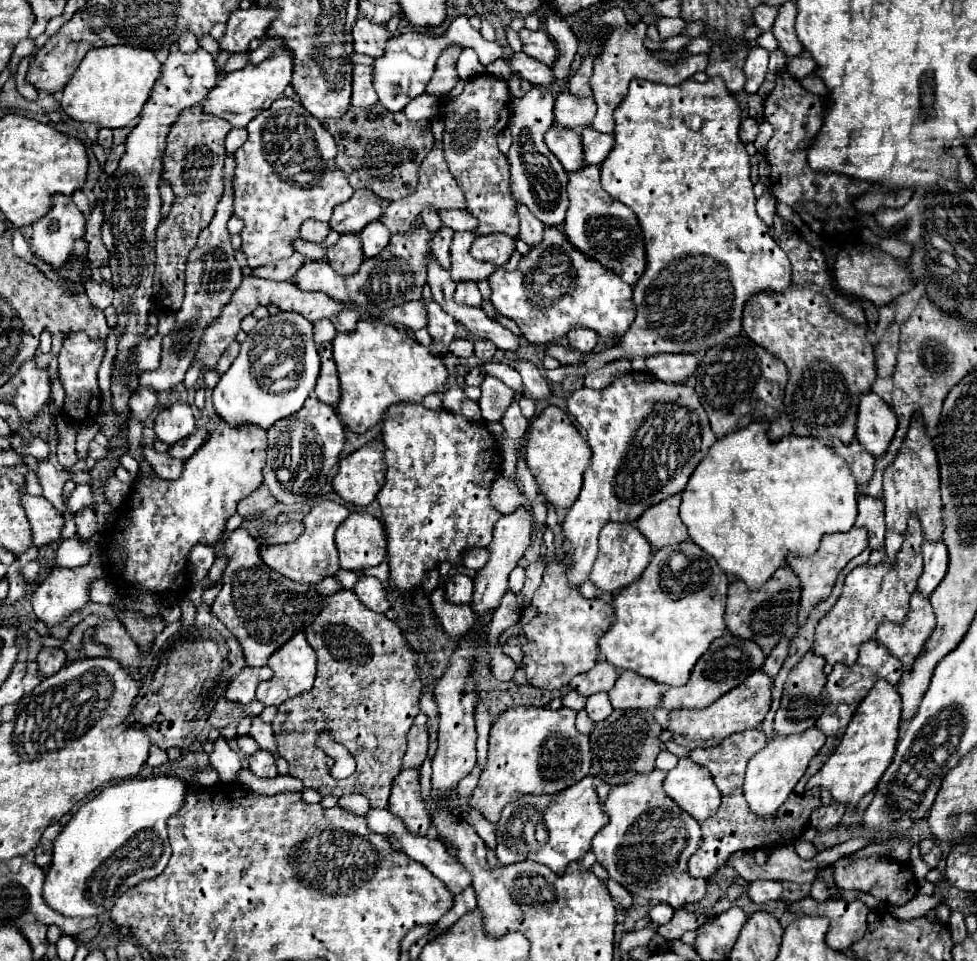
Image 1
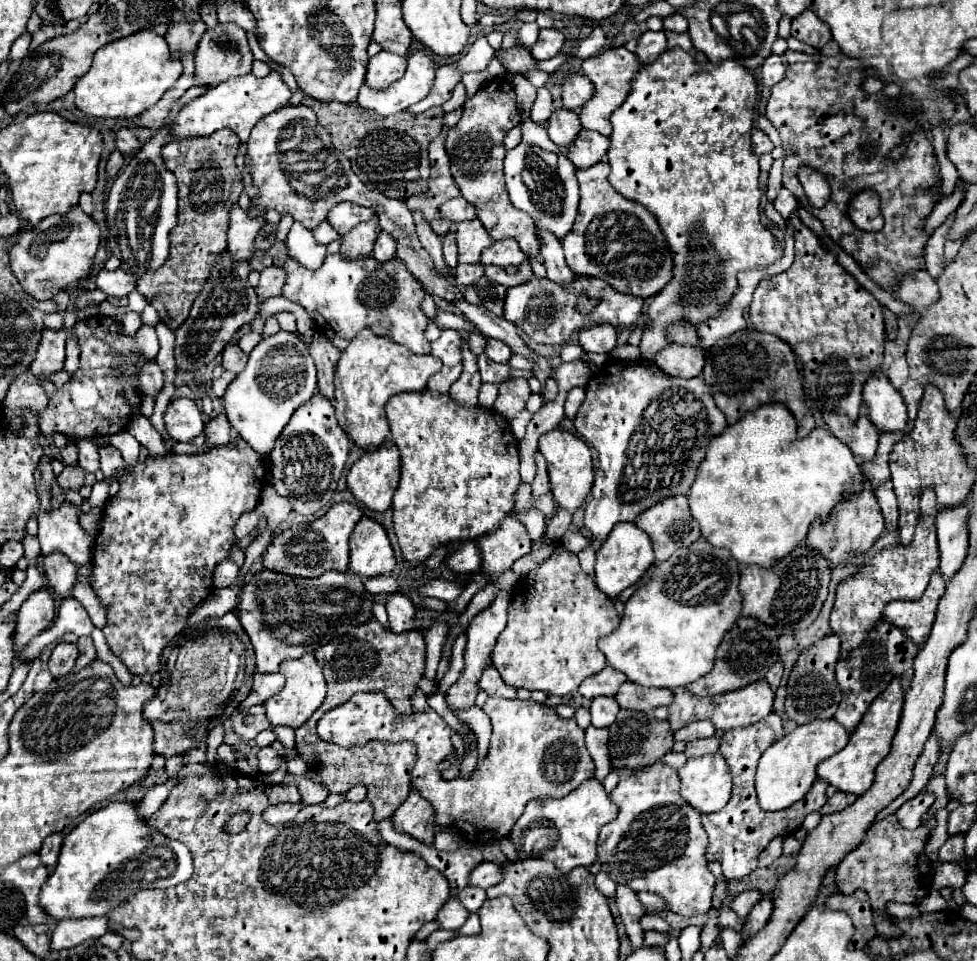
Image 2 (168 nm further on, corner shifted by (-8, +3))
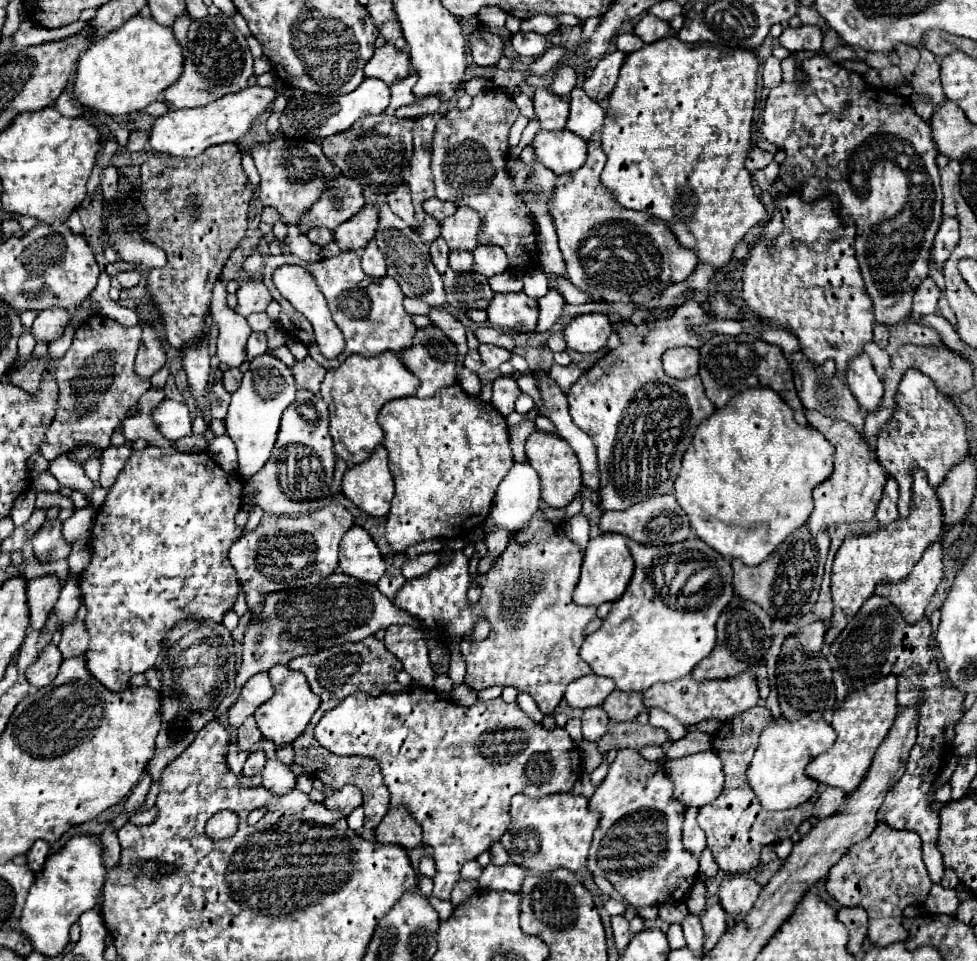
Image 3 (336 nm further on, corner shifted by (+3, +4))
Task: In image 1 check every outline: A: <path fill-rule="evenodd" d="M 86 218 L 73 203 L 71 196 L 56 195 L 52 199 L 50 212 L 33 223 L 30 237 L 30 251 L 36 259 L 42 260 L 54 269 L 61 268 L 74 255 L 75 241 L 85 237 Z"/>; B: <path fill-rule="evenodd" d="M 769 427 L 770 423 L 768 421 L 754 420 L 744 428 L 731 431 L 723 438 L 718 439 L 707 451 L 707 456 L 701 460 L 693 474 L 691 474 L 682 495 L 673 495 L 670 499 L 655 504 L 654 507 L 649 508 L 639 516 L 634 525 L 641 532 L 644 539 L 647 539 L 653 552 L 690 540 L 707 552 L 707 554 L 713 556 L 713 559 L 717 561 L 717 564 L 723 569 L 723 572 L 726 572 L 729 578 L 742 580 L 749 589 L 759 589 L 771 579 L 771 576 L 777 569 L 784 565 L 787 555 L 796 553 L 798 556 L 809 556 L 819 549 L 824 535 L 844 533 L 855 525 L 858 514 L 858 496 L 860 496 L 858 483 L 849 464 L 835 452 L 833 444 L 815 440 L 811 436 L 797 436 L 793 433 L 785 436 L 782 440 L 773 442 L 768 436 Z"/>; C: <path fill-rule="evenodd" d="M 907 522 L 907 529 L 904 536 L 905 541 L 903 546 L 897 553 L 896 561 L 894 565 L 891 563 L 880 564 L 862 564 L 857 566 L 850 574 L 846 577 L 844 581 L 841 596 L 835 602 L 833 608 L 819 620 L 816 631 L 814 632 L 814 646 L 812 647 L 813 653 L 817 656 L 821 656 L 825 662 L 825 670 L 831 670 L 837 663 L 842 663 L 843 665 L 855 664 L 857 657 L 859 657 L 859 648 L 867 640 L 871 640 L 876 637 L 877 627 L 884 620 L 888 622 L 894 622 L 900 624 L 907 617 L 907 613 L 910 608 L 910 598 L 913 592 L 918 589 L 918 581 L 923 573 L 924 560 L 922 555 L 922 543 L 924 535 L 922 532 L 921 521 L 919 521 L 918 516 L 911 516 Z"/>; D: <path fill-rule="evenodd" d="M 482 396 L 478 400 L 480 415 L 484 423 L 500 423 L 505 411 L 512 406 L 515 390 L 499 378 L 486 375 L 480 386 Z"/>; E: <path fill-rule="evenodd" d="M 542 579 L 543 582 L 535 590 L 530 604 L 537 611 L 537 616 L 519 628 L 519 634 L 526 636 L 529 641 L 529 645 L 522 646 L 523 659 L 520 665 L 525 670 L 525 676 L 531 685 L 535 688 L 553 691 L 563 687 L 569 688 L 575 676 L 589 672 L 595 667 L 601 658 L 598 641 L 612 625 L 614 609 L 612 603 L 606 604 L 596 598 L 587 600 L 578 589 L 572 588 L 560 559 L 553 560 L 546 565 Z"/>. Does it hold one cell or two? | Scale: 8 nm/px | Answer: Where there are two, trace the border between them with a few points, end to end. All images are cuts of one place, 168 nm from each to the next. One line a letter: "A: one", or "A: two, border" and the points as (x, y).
A: one
B: two, border (682, 495), (679, 504), (679, 516), (686, 527), (689, 539)
C: one
D: one
E: one

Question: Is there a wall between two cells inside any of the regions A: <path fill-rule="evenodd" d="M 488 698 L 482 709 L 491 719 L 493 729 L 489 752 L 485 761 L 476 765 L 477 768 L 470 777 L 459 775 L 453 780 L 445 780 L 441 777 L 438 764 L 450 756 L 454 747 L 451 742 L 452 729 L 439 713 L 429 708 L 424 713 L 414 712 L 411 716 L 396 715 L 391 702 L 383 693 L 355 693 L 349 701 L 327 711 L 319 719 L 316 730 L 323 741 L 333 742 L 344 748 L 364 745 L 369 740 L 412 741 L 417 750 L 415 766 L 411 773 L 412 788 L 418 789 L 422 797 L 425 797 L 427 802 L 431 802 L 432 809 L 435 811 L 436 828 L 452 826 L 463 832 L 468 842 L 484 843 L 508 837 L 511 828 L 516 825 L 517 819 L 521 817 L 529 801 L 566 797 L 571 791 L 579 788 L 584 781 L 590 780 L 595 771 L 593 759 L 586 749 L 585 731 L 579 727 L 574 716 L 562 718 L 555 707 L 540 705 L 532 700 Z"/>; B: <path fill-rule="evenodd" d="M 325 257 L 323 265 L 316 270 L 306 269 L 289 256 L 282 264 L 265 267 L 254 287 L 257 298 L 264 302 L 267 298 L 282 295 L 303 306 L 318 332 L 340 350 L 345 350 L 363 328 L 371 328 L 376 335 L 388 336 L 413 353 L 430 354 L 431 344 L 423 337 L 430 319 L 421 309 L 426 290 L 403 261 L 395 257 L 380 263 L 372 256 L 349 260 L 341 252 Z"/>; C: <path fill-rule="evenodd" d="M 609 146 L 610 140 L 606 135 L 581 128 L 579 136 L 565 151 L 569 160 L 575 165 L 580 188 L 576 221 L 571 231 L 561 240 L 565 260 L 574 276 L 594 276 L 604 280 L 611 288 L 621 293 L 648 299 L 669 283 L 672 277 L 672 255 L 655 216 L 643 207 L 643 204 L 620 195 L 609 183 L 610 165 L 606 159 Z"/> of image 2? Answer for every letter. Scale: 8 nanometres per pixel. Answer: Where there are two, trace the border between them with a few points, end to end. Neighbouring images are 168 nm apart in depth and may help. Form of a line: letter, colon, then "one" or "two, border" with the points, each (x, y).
A: one
B: two, border (282, 264), (285, 269), (285, 279), (281, 289), (282, 294)
C: two, border (605, 159), (585, 167), (576, 168)

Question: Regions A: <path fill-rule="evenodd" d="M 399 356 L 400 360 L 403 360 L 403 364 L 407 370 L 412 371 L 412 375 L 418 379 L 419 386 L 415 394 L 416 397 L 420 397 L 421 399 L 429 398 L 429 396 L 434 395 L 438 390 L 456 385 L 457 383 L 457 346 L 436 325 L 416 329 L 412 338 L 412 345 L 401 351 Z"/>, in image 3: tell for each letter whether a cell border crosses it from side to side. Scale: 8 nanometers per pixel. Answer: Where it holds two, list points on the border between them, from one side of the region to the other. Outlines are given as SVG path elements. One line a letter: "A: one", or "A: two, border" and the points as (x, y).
A: one

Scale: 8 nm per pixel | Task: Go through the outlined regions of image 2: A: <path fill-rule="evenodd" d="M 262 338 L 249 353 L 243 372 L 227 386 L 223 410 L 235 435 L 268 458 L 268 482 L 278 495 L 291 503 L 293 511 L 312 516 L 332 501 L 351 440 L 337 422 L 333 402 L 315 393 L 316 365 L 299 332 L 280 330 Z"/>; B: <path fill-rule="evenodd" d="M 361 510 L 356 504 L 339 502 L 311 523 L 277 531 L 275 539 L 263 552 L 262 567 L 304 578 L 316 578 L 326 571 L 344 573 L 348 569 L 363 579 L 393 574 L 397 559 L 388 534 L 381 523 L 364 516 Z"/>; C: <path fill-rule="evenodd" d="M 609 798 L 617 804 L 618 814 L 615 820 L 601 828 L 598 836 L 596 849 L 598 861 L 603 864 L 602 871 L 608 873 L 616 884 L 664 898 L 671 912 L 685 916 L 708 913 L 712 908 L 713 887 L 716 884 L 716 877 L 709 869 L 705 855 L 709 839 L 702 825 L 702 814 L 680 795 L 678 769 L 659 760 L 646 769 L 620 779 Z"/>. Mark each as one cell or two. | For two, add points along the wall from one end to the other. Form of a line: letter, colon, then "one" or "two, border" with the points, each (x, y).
A: two, border (315, 395), (304, 402), (293, 413), (274, 441), (273, 448), (267, 457)
B: two, border (364, 516), (354, 525), (347, 541), (349, 548), (348, 568)
C: one

